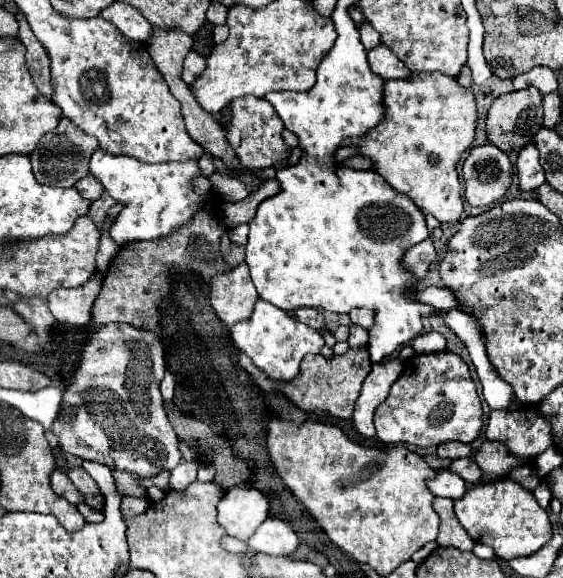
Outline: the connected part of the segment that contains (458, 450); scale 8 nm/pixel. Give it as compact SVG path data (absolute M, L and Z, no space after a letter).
M444 442L438 446L438 456L448 458L448 460L470 456L470 452L472 452L470 444L462 444L462 442Z

